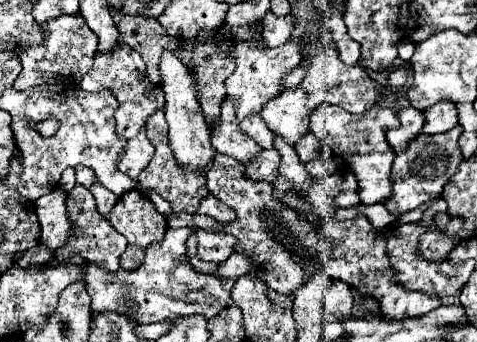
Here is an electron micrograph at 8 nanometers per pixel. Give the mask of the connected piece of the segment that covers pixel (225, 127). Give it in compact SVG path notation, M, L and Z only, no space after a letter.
M231 97L223 99L221 113L213 121L213 145L217 153L229 155L237 161L251 161L261 151L261 147L239 129L235 119L235 99Z

